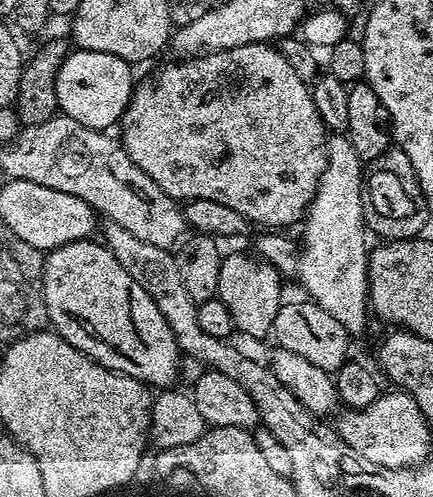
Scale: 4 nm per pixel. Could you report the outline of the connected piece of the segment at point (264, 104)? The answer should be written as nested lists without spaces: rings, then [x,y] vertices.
[[[264,42],[244,44],[231,50],[211,50],[208,54],[174,61],[178,62],[170,62],[159,68],[158,78],[151,82],[139,81],[135,85],[134,94],[130,97],[130,103],[122,114],[120,123],[120,141],[128,156],[169,198],[216,200],[216,204],[228,204],[228,208],[240,212],[240,216],[244,216],[247,223],[259,222],[262,226],[274,226],[270,228],[286,228],[282,226],[290,226],[293,222],[301,223],[310,201],[316,196],[320,176],[326,167],[328,129],[313,102],[311,87],[308,82],[306,86],[305,80],[298,75],[299,67],[288,64],[288,60],[277,48]]]

